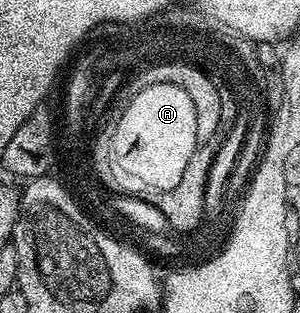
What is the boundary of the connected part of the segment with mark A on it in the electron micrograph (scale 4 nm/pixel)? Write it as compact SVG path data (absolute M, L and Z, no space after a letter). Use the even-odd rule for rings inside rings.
M149 85L137 93L135 103L128 109L127 115L121 117L117 138L113 141L115 165L123 170L124 176L151 191L171 191L180 186L185 167L189 165L189 157L200 144L197 137L197 113L193 113L193 101L189 101L189 93L185 89L177 89L177 85Z

